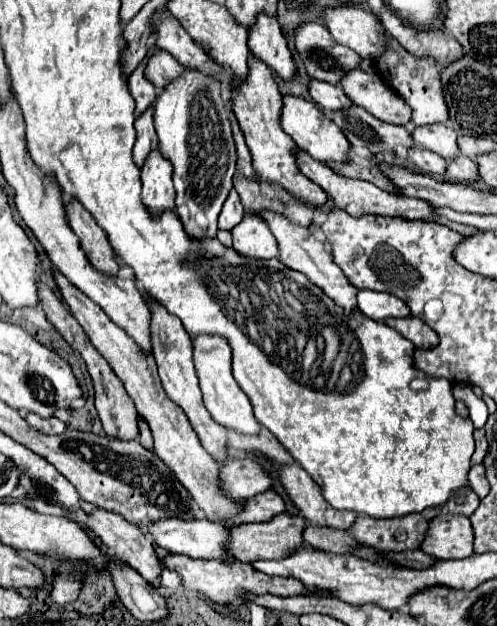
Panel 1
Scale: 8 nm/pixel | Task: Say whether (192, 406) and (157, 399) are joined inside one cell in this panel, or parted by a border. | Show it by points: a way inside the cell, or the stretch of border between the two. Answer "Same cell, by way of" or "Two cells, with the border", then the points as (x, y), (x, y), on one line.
Two cells, with the border (151, 353), (158, 366), (160, 381), (167, 396), (179, 408), (182, 408), (193, 430), (197, 433), (203, 448), (206, 448), (207, 452), (221, 464)

